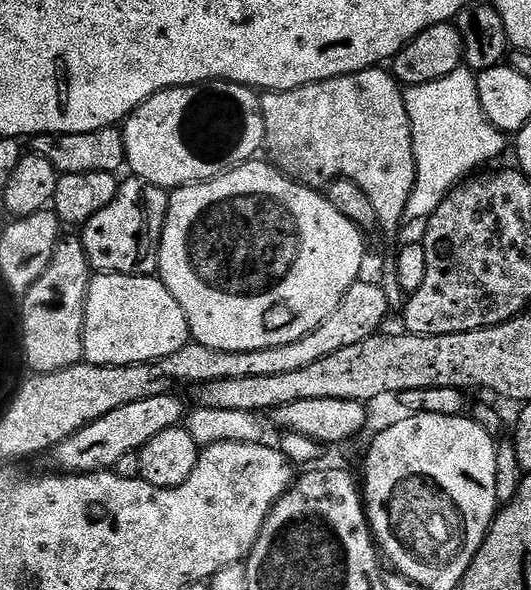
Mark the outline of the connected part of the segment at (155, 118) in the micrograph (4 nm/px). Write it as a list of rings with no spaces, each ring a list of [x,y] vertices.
[[[220,80],[186,88],[166,88],[153,94],[127,117],[121,131],[127,151],[126,167],[132,168],[135,171],[132,173],[146,184],[174,190],[212,180],[256,159],[264,147],[265,118],[260,97],[252,89],[245,84]]]

